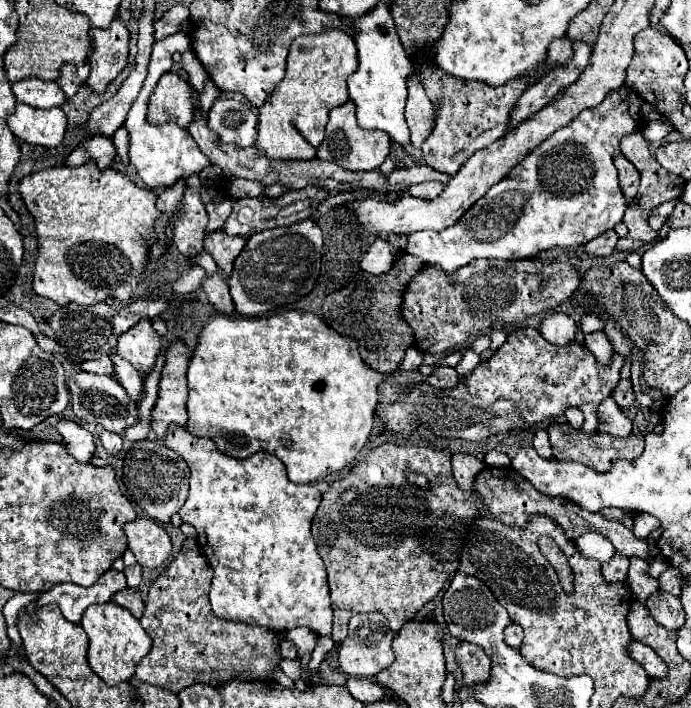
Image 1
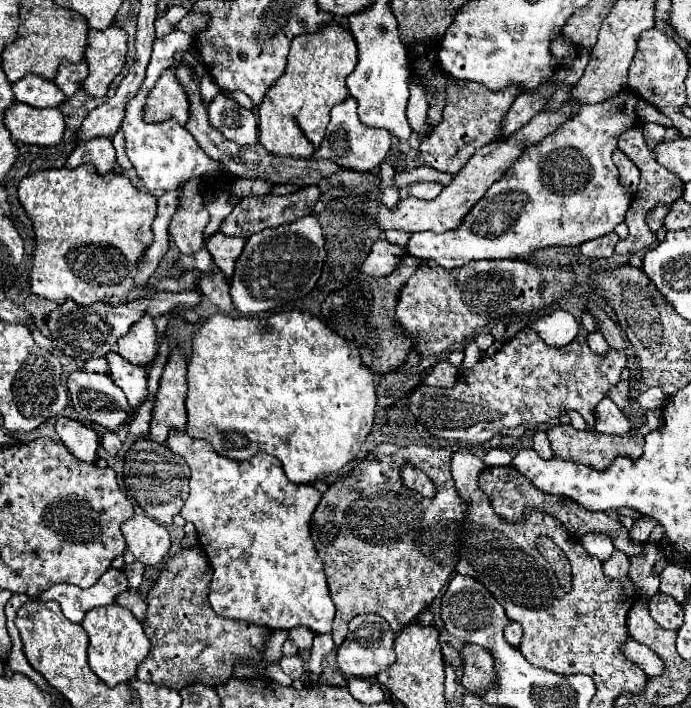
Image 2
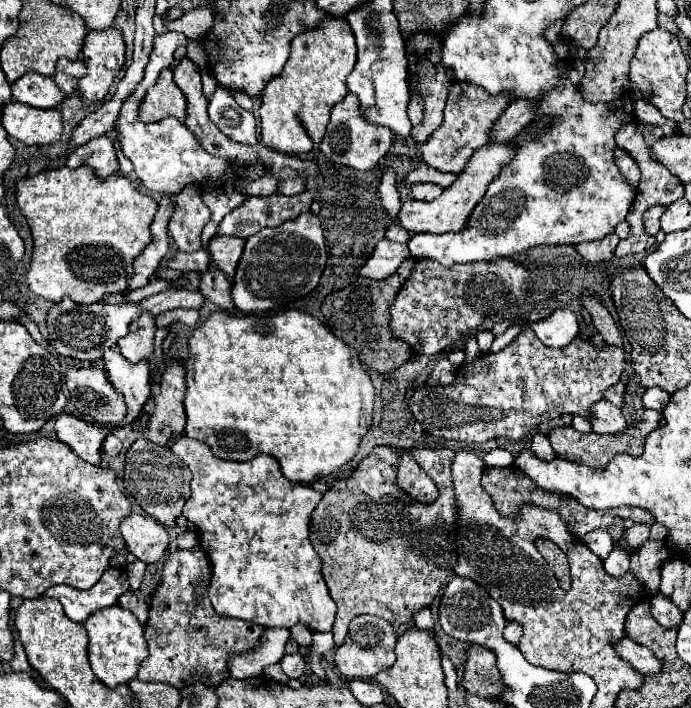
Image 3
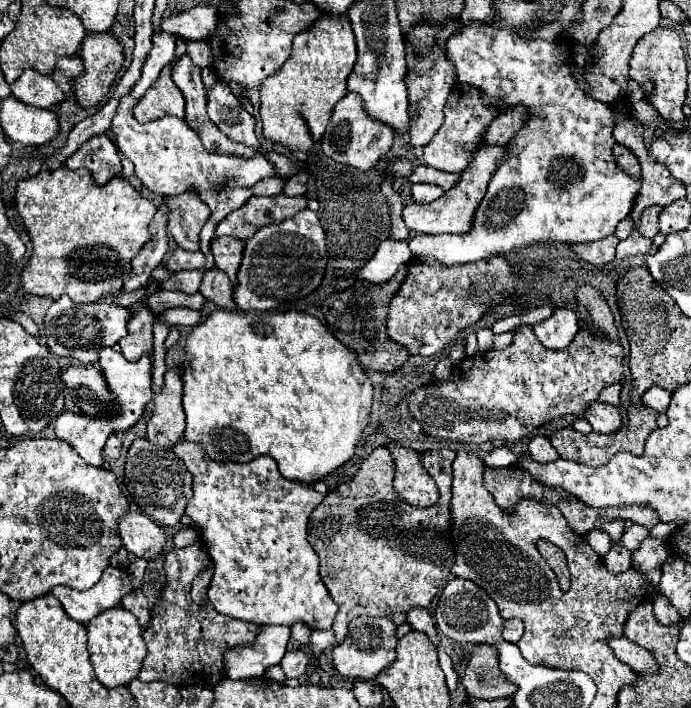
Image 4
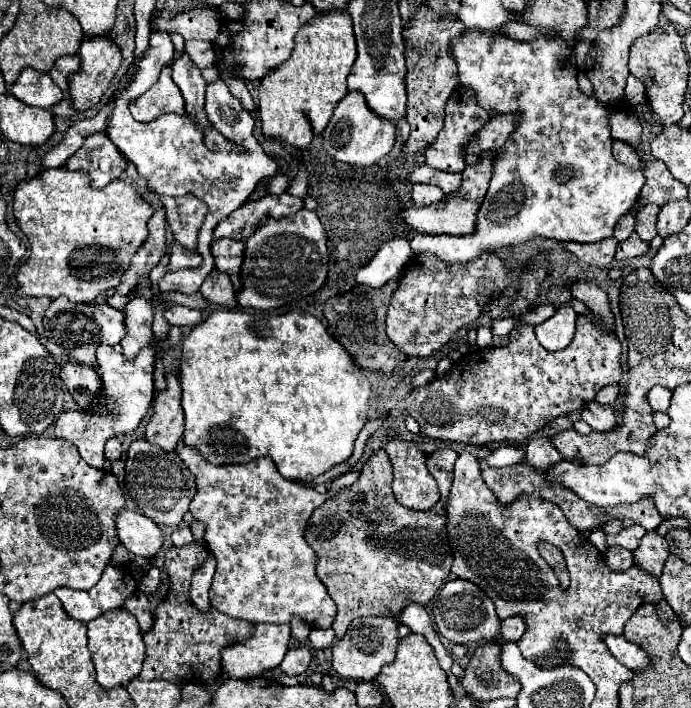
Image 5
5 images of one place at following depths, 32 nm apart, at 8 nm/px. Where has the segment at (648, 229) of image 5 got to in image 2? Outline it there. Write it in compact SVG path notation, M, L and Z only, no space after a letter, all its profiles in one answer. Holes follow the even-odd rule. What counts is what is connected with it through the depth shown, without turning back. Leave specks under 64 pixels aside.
M668 204L656 206L646 214L646 224L648 224L650 232L658 232L662 228L662 218L664 218L664 212L668 212L668 208L670 208Z

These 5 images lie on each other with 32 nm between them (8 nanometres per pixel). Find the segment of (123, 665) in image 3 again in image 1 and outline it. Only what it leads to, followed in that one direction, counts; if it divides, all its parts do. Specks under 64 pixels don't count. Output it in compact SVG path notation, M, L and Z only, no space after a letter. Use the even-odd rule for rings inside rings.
M108 602L86 610L82 618L82 628L90 638L90 648L88 648L90 668L108 686L116 686L120 682L132 680L138 662L150 652L150 644L152 644L152 640L148 640L144 628L140 626L138 618L134 618L126 608L118 606L116 602Z

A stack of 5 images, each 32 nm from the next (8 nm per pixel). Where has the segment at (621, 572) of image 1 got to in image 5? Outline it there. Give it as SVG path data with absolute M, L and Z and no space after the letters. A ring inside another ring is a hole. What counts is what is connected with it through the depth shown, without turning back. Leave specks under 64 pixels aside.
M620 546L616 548L608 548L606 550L606 562L612 570L626 570L630 566L634 566L634 554L630 550L624 550Z

